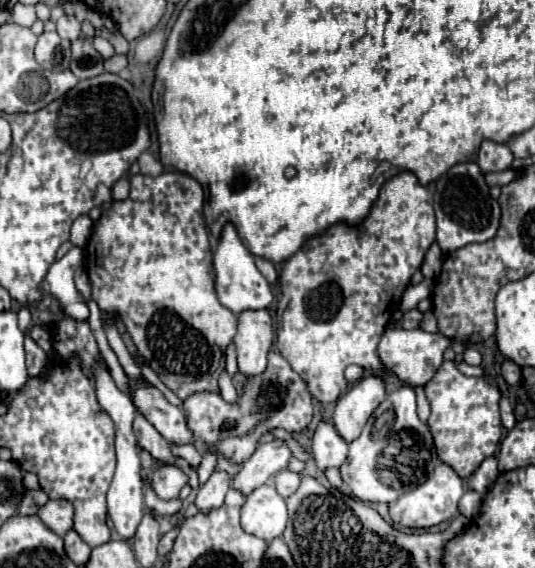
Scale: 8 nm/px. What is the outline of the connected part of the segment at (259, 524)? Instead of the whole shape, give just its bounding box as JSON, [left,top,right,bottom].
[241,483,287,543]

